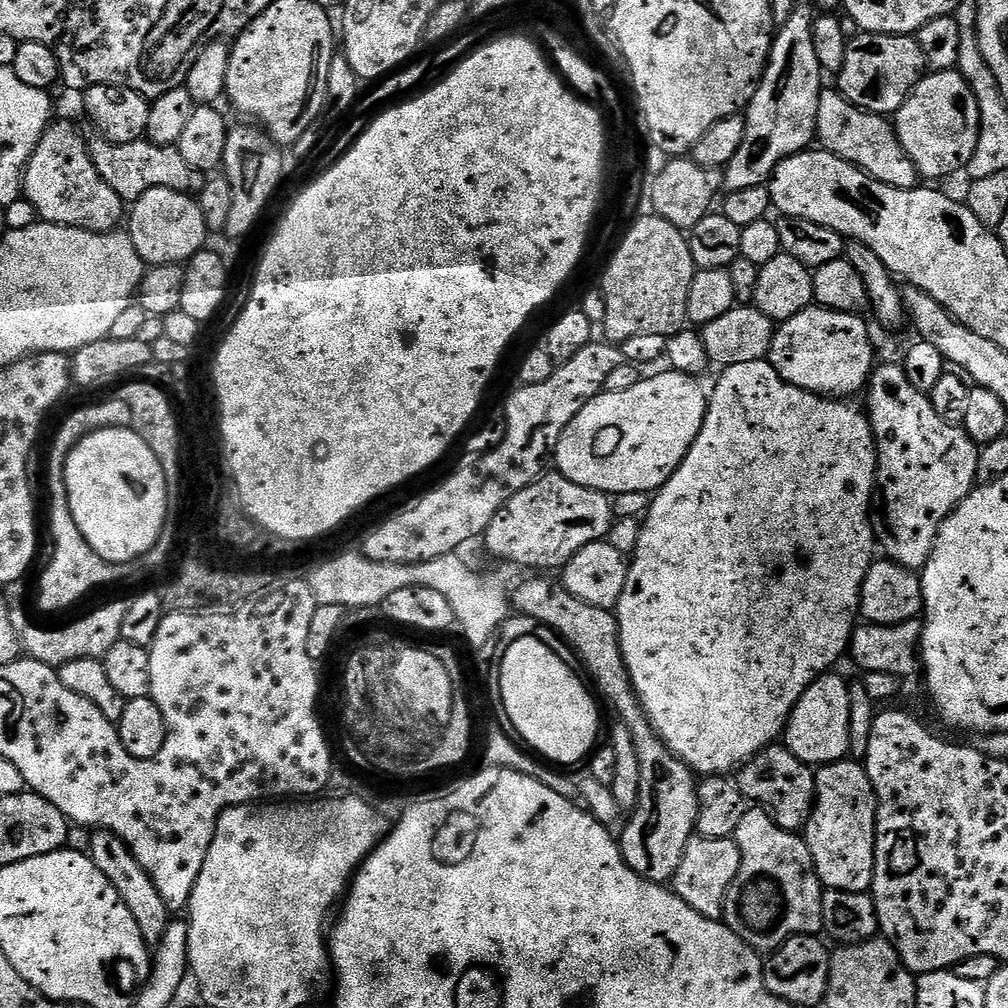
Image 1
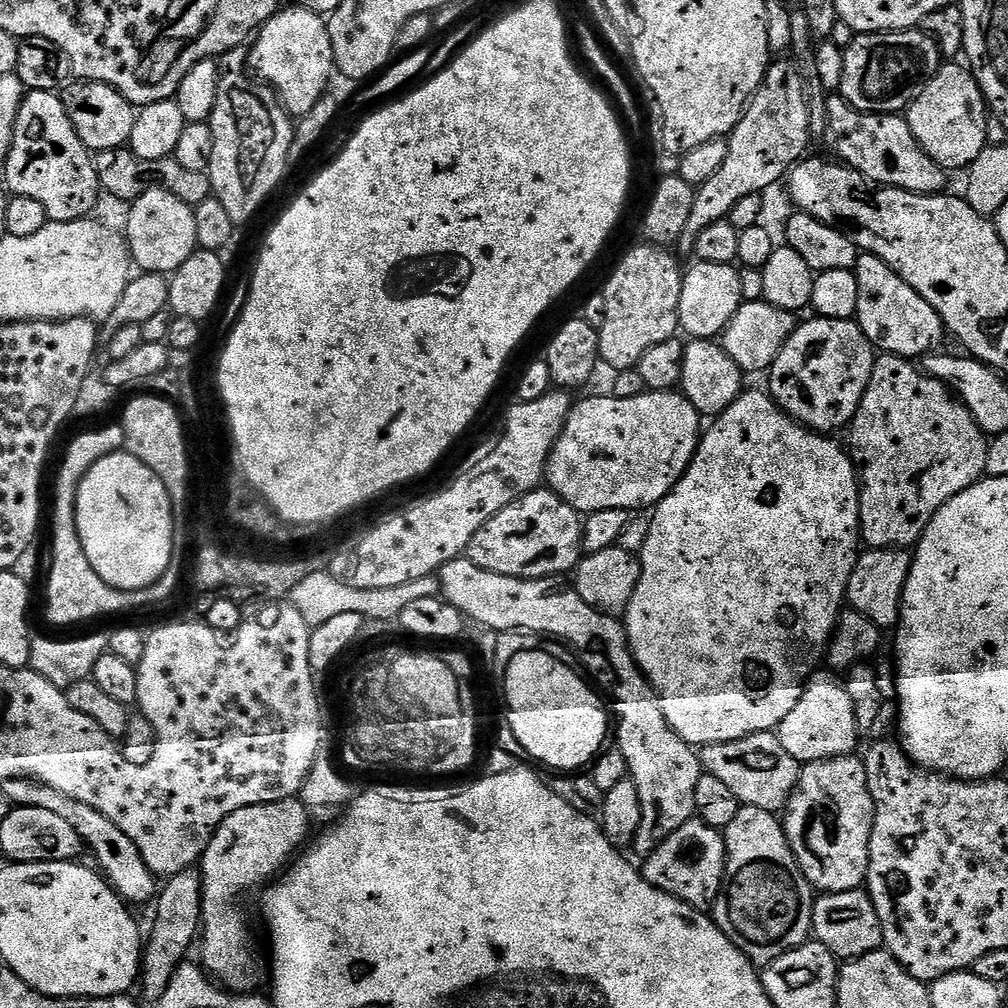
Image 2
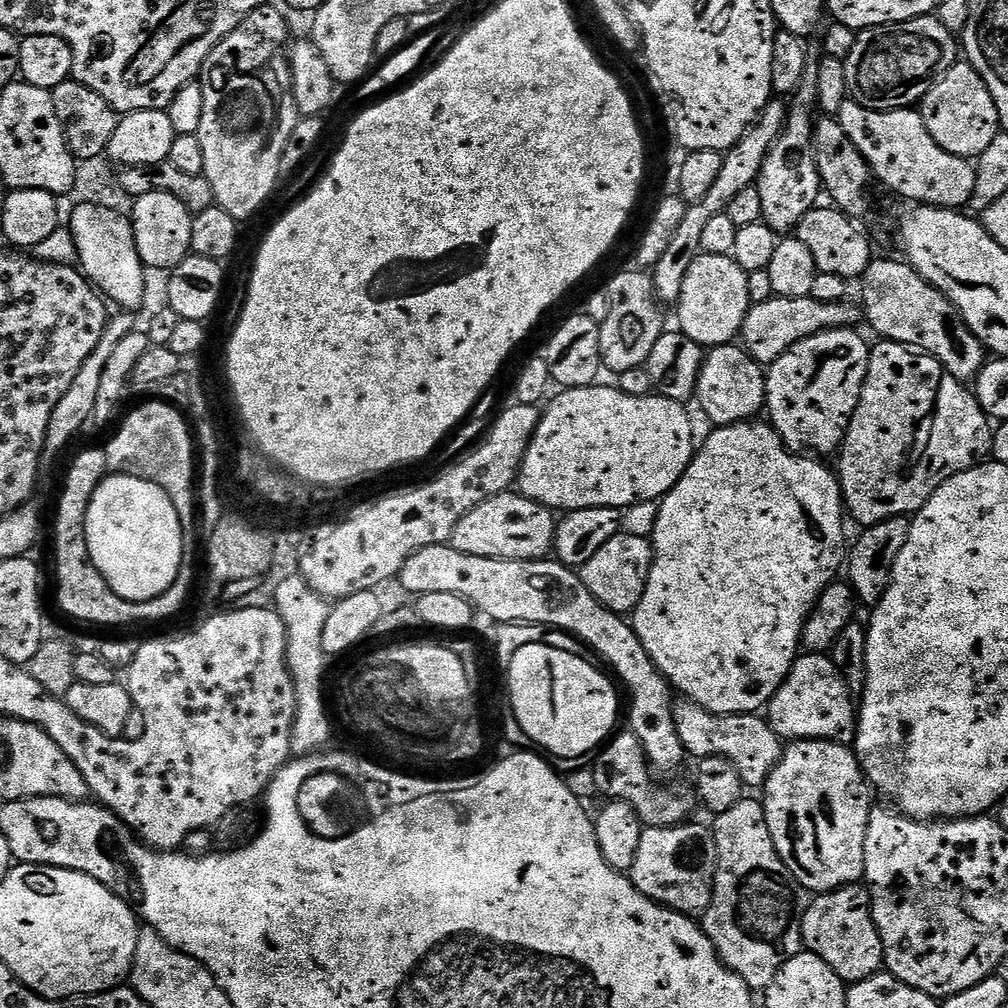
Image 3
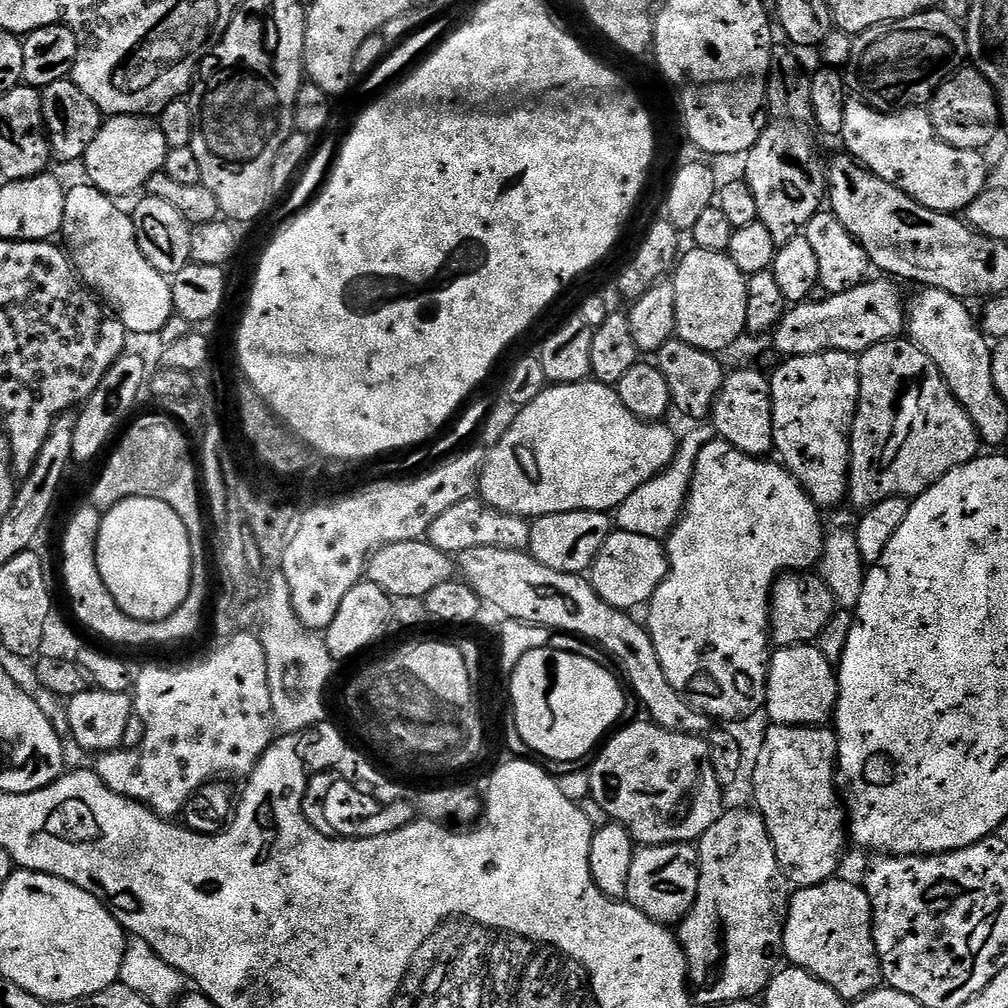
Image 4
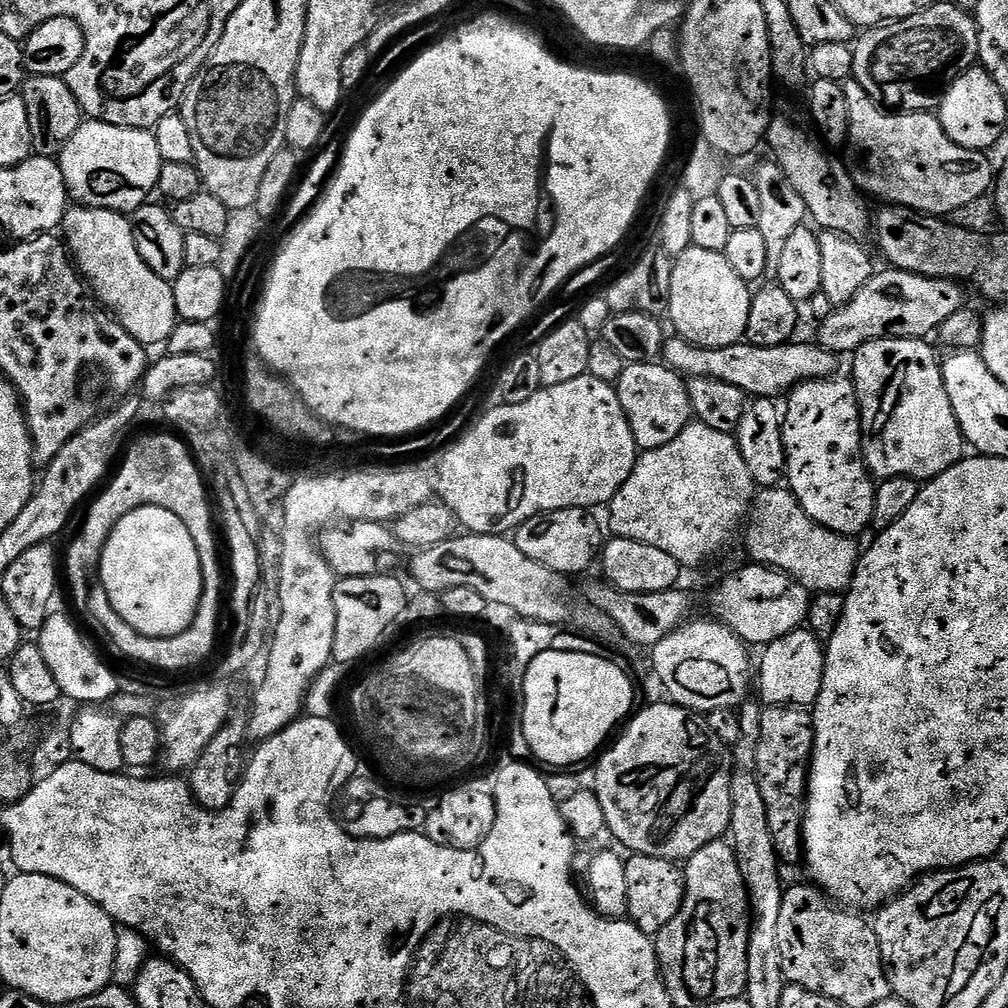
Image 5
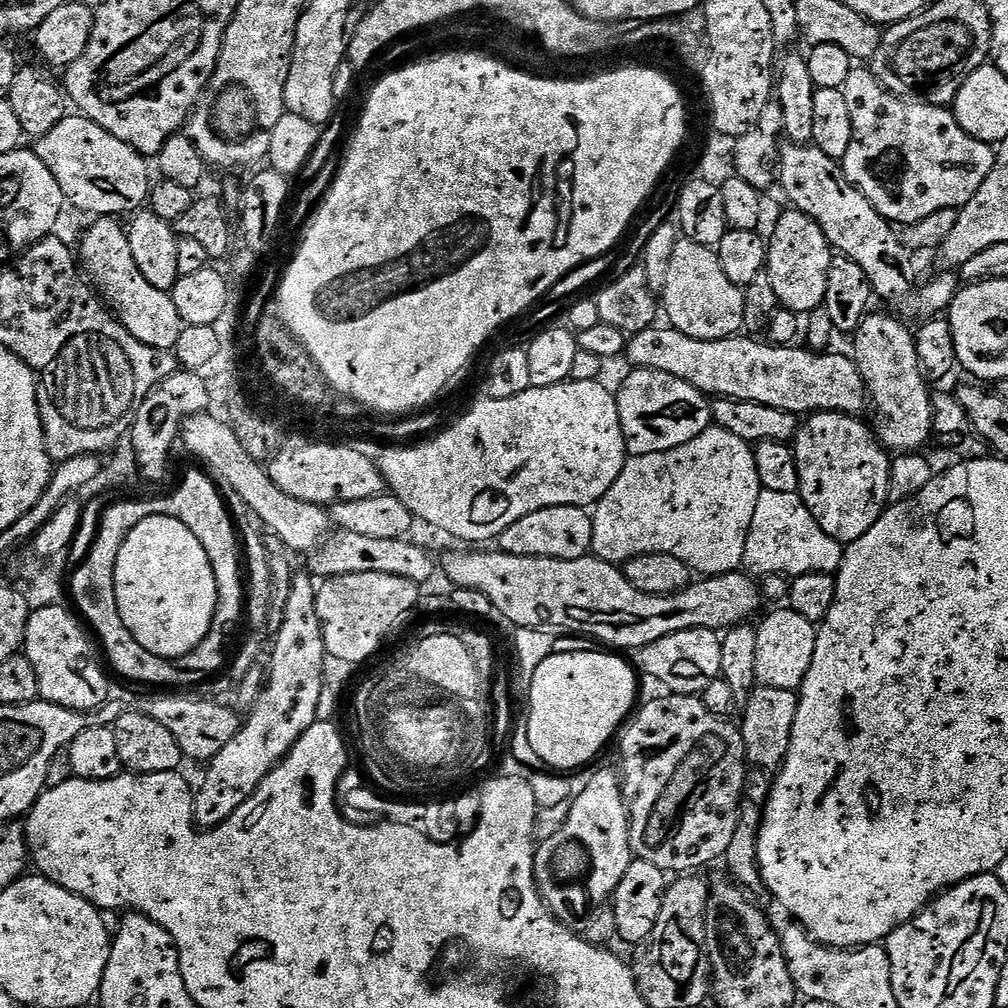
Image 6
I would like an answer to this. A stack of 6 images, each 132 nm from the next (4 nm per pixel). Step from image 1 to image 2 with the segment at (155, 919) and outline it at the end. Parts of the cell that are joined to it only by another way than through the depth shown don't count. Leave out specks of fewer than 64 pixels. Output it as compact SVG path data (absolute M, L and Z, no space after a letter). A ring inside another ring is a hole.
M24 780L18 781L17 784L9 783L7 785L8 795L17 805L45 808L58 814L58 818L66 818L66 822L70 822L70 826L74 826L78 830L87 851L89 848L96 855L96 860L100 863L99 871L104 879L115 888L116 894L121 900L135 906L135 904L146 903L148 899L151 901L157 895L157 877L153 876L146 866L142 854L138 854L138 846L134 846L134 842L130 842L130 838L126 838L126 834L122 834L122 830L118 830L118 826L114 826L114 822L110 822L110 818L106 818L106 814L102 814L94 806L90 806L82 800L73 800L71 796L65 795L57 788L51 788L43 782L35 783L27 784Z

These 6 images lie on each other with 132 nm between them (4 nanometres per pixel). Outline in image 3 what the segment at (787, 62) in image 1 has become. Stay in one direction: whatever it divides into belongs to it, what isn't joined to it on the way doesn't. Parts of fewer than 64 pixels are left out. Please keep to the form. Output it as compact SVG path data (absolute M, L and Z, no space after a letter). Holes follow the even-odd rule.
M773 98L769 100L768 105L760 111L760 116L756 123L749 128L748 133L724 153L722 162L722 171L718 173L718 179L714 181L714 186L710 186L710 191L706 193L706 198L698 202L689 204L686 210L686 218L682 218L682 223L678 231L674 234L674 239L670 242L670 247L662 253L662 258L658 258L656 265L650 269L652 285L656 288L656 298L661 305L675 305L682 294L682 282L686 282L686 273L690 266L702 254L702 233L713 218L718 218L718 214L727 212L730 202L734 202L734 197L741 190L753 187L757 183L763 162L766 156L770 154L771 147L780 133L784 131L785 124L788 121L789 105L783 99Z

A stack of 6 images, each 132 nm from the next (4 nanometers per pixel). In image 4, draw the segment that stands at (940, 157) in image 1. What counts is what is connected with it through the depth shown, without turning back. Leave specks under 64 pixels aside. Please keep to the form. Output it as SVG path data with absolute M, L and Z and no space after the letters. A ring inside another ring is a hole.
M972 66L957 72L936 91L930 101L930 115L940 139L955 148L984 150L996 136L996 124L1001 123L996 91L987 78Z

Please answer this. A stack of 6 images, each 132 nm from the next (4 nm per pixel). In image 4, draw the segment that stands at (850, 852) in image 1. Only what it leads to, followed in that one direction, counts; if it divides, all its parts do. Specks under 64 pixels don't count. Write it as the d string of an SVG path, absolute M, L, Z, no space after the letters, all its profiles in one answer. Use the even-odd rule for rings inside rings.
M768 726L752 768L752 796L789 885L809 888L839 873L836 871L844 856L844 840L846 844L846 812L836 791L835 731L824 726Z

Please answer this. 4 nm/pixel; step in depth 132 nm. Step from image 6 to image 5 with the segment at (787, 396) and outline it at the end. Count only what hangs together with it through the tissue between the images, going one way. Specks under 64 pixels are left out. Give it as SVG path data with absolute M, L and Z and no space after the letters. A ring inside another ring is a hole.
M672 334L664 341L663 363L685 378L718 378L730 386L738 386L752 398L780 398L792 391L796 385L807 380L825 380L837 371L837 353L828 352L819 343L798 344L791 342L780 346L756 346L747 342L703 348Z

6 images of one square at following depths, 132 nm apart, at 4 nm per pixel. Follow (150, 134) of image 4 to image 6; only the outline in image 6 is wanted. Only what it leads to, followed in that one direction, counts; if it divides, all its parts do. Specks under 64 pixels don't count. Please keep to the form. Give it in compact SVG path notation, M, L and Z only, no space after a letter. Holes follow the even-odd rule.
M65 116L50 134L39 137L35 144L36 156L46 162L46 170L50 170L58 186L62 186L65 201L78 211L93 212L91 215L96 218L120 218L123 212L132 214L147 205L149 161L87 116Z

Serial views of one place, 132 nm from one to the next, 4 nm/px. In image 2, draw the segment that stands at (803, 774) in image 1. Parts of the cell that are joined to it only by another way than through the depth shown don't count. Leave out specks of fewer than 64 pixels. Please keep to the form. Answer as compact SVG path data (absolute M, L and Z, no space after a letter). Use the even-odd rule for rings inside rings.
M772 730L751 732L744 736L722 739L719 743L710 743L700 752L700 762L703 771L722 781L732 791L734 798L740 800L741 805L777 814L783 813L788 807L788 800L796 788L802 767L799 760L786 754L786 746L782 746L779 735Z

